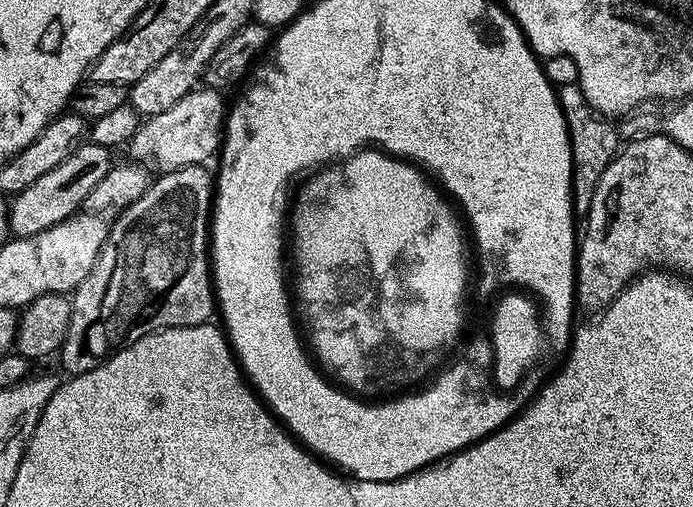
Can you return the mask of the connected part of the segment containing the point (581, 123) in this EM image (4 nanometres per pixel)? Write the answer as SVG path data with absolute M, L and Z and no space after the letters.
M579 83L559 85L558 99L562 114L566 118L572 151L572 206L575 215L584 218L594 202L594 190L598 190L598 182L602 182L602 174L606 174L606 166L622 147L622 139L620 140L615 126L612 125L615 123L595 112L590 106Z

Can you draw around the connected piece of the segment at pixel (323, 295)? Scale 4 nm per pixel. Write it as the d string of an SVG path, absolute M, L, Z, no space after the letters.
M361 150L347 157L339 166L325 167L319 174L313 175L311 177L313 180L301 190L300 197L296 200L296 213L293 216L291 213L290 216L291 231L292 228L296 231L296 292L294 288L294 296L295 299L296 296L300 299L298 320L306 337L307 347L318 361L319 367L337 385L343 386L349 393L359 394L364 398L380 398L376 396L382 395L383 392L394 394L398 390L398 385L408 383L408 380L422 375L435 373L441 367L445 348L452 343L452 337L456 335L459 306L466 301L464 287L468 284L468 256L464 253L465 225L462 220L460 225L460 220L456 217L457 209L451 203L448 205L444 201L445 193L423 171L420 173L418 169L411 168L408 163L407 159L397 158L383 150Z

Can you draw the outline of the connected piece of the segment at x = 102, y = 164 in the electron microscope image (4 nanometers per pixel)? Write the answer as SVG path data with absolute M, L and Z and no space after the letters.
M86 142L78 146L78 150L74 150L74 154L66 158L66 162L58 162L58 166L54 166L54 170L49 170L47 174L42 174L38 182L30 182L26 190L11 197L8 210L8 226L11 235L16 238L37 236L42 230L52 228L55 224L61 224L71 216L77 215L87 195L113 168L112 156L113 153L101 144Z

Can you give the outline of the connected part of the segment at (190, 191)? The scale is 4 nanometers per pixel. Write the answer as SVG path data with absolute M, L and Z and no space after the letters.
M191 164L185 168L173 168L158 175L151 181L149 188L137 201L119 213L110 224L108 233L108 244L110 252L112 248L112 264L107 258L97 260L95 266L90 270L90 274L71 293L72 313L70 314L70 330L64 339L64 347L58 353L58 361L62 367L68 371L69 377L81 376L87 372L92 372L100 365L101 360L108 359L112 353L117 352L126 344L138 342L151 332L159 332L161 328L189 328L199 324L207 324L214 316L214 280L210 275L210 213L214 208L214 176L208 173L209 169L203 164Z

